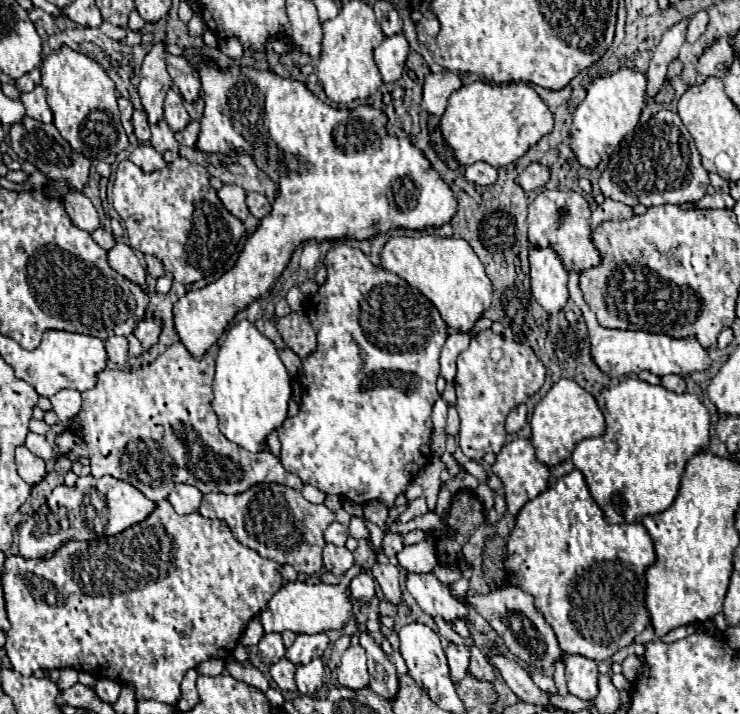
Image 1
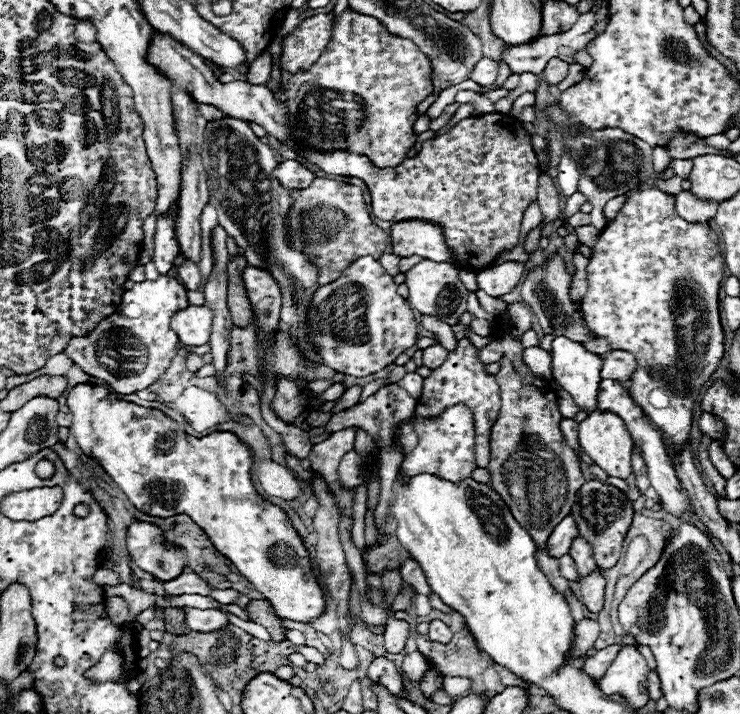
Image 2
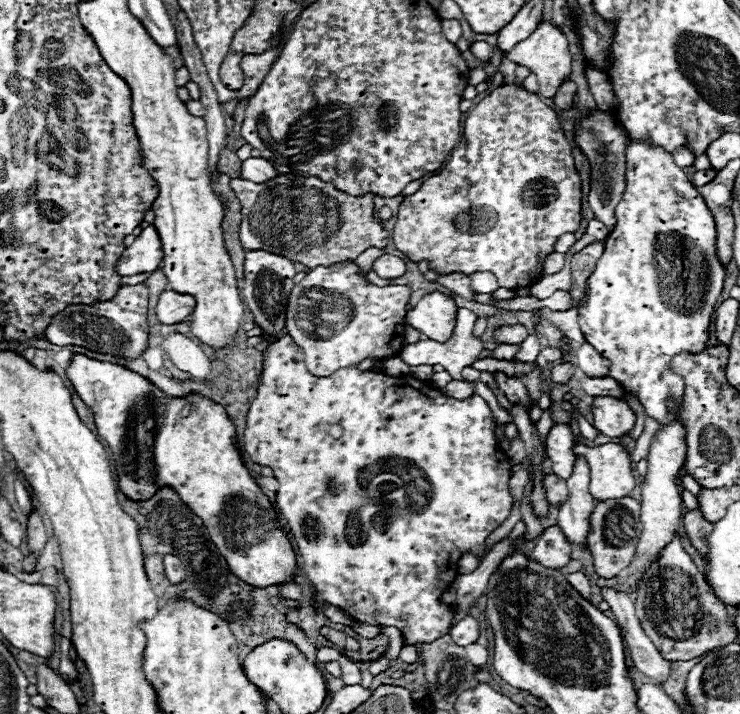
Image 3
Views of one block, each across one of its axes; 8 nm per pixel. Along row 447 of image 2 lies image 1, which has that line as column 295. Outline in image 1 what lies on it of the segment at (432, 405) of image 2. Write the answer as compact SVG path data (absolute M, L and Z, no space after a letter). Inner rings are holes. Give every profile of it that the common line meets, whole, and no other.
M182 342L172 344L164 354L160 354L148 368L142 370L104 370L98 374L96 386L82 394L84 404L72 420L72 428L86 442L88 458L92 466L92 476L114 476L118 480L130 482L152 502L164 500L178 482L196 486L202 494L224 492L240 494L254 484L276 482L286 484L294 490L302 490L304 484L296 474L284 470L280 460L266 446L260 452L248 452L232 444L218 428L218 416L212 410L212 380L214 380L214 356L206 352L200 360L194 358Z

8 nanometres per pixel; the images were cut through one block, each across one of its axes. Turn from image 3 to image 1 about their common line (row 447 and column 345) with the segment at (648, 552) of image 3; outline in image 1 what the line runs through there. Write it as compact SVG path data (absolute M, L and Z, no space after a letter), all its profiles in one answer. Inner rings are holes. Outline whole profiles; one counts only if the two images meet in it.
M350 646L342 654L342 662L336 668L338 682L346 688L360 690L368 686L368 668L366 668L366 652L362 646Z

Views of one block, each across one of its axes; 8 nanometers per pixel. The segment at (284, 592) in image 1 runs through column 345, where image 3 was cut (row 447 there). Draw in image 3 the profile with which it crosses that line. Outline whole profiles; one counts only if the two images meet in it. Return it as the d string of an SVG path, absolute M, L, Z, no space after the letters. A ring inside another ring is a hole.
M598 444L598 446L576 446L590 470L590 492L596 500L610 500L628 496L636 484L632 472L632 460L622 444Z

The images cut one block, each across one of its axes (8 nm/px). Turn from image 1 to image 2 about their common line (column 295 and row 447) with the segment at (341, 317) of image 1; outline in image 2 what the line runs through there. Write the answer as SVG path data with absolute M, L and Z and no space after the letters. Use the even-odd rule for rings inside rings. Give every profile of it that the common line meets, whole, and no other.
M456 404L432 420L412 416L412 424L418 434L418 446L402 462L402 470L408 476L426 472L426 474L434 474L434 476L440 476L440 478L452 480L452 482L470 476L470 472L476 468L474 420L472 420L472 412L464 404Z

